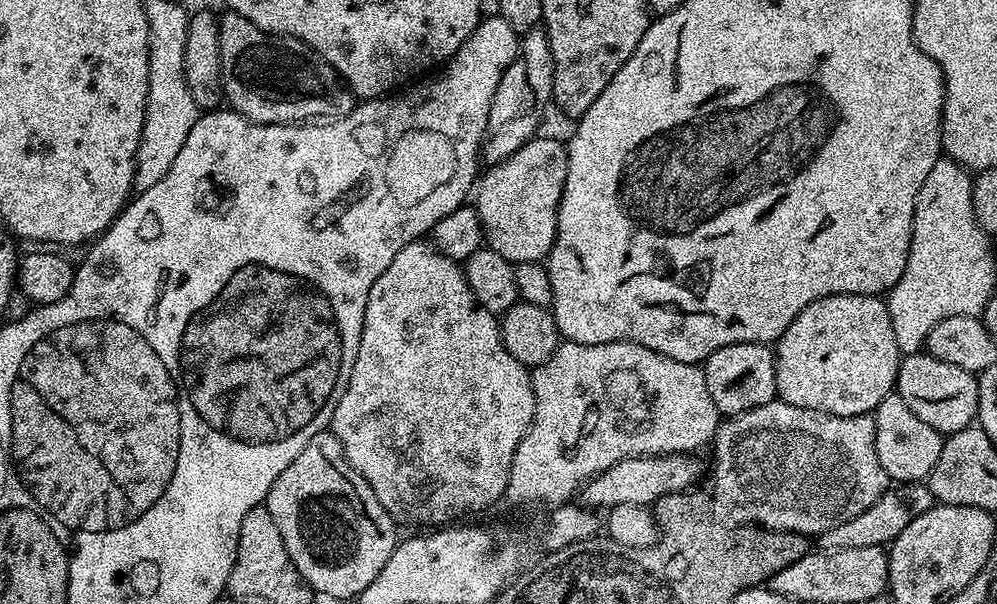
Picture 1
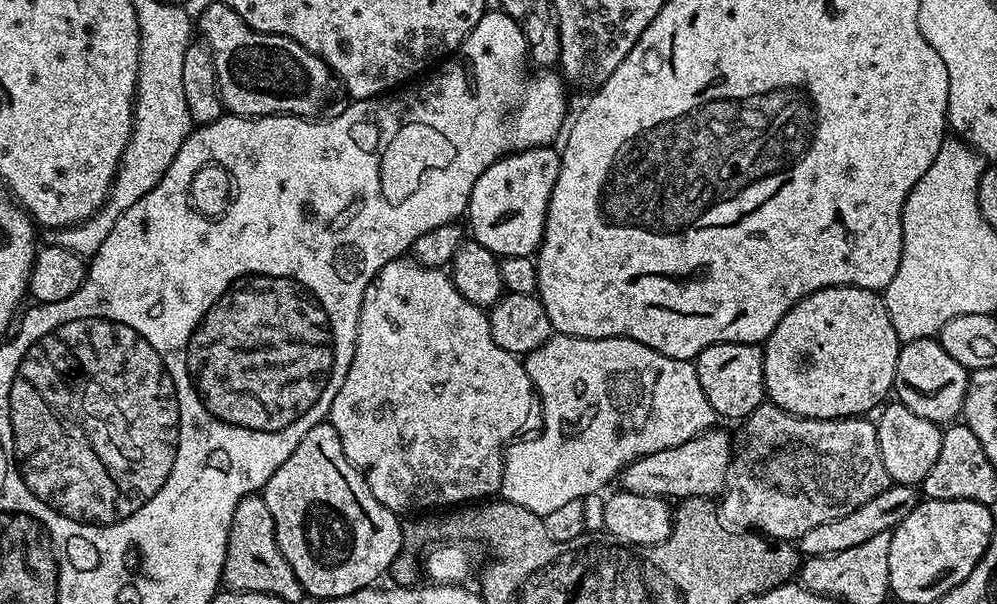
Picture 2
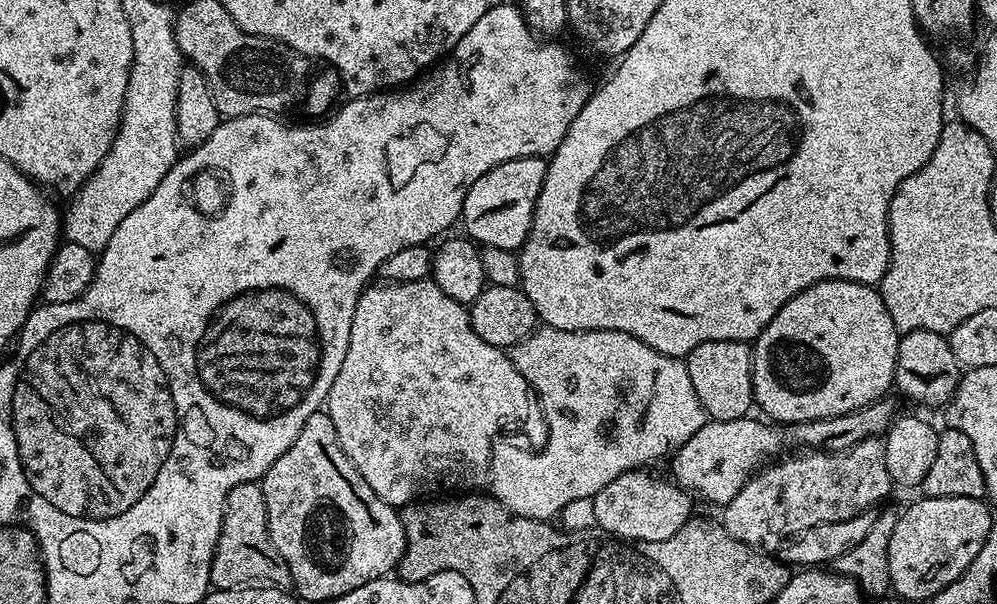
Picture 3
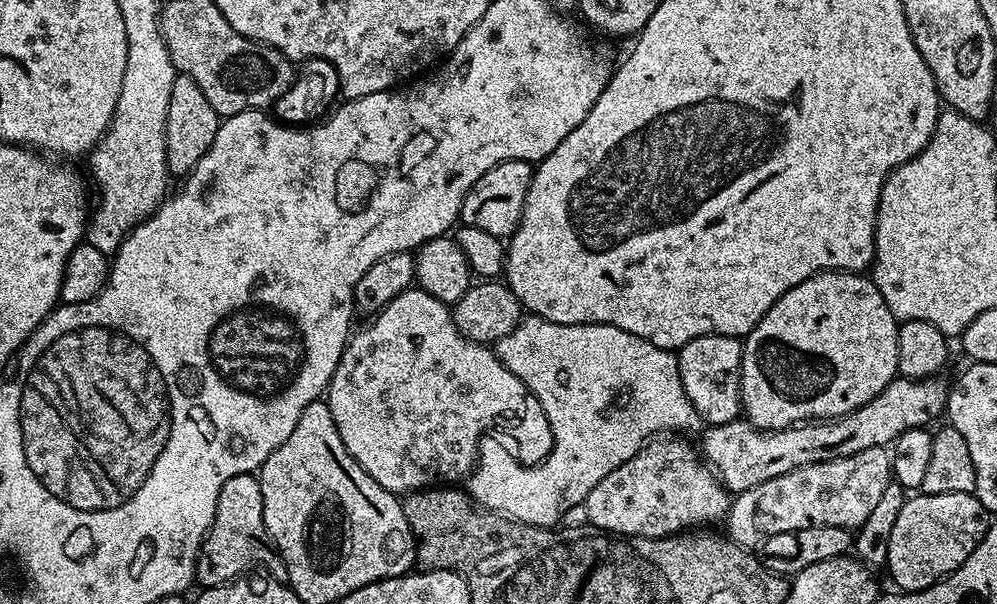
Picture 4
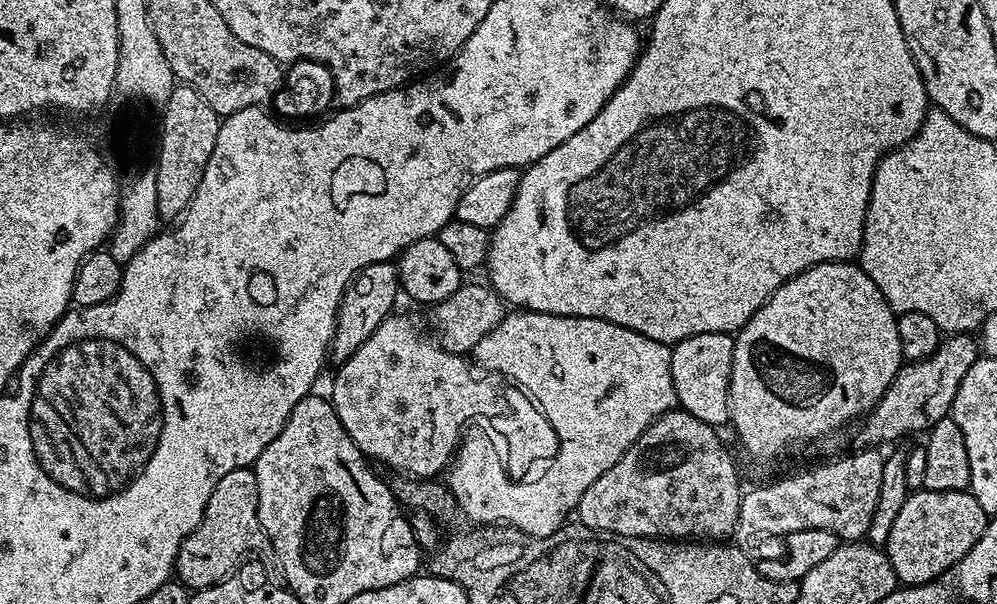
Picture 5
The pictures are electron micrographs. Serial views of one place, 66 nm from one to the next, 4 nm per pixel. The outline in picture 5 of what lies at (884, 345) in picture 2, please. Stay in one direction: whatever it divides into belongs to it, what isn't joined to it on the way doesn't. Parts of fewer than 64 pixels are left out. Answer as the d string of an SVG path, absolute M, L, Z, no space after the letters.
M839 260L838 262L815 264L812 268L807 268L802 274L790 278L782 286L778 286L778 290L774 290L772 297L753 314L750 322L746 322L746 326L734 336L736 345L734 346L734 362L730 370L728 418L730 428L736 431L741 446L756 460L772 460L775 456L782 455L791 444L804 444L807 440L816 439L819 441L868 413L884 397L890 382L894 382L898 370L905 363L902 354L902 342L898 342L896 318L897 313L893 312L892 307L886 302L882 290L878 290L878 286L874 286L874 282L870 282L868 275L856 262Z

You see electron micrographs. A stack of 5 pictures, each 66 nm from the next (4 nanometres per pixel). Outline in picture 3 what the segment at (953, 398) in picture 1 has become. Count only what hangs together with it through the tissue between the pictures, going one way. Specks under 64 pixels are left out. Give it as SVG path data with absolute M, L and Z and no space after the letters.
M910 330L901 335L896 359L895 391L909 396L916 404L925 404L928 408L936 408L940 404L941 407L952 399L961 375L962 366L954 358L954 350L950 350L945 333L934 330Z

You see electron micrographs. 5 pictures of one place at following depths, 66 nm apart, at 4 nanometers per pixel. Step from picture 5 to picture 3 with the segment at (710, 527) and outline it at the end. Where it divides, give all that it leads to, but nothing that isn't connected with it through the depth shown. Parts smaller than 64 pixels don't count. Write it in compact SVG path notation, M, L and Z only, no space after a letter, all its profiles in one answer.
M633 470L618 474L614 482L606 482L606 486L602 486L602 490L598 490L598 494L592 497L590 507L592 516L596 519L595 527L601 533L629 542L662 542L679 532L681 526L693 515L692 500L693 497L671 479L659 480L658 477L651 476L648 470Z

